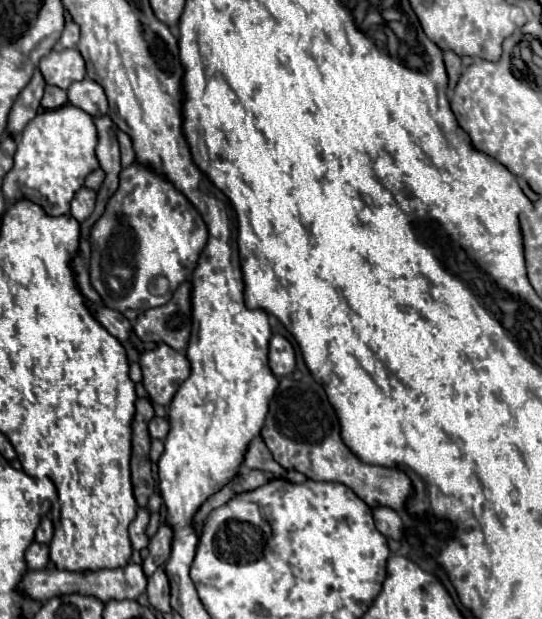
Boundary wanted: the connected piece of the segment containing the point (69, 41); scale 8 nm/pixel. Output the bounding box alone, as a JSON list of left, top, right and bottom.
[55,18,79,50]

